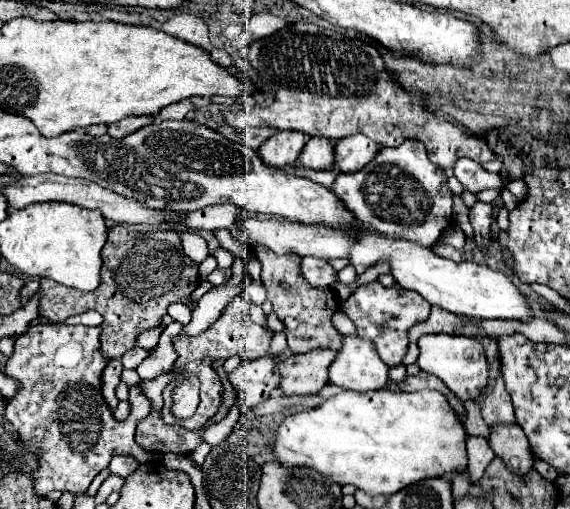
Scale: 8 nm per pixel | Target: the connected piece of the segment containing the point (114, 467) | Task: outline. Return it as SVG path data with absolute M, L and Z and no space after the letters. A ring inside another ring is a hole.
M116 455L116 457L110 461L108 469L110 469L110 473L118 473L118 475L122 475L122 477L128 477L130 473L134 473L136 465L138 465L138 461L136 461L134 457Z

